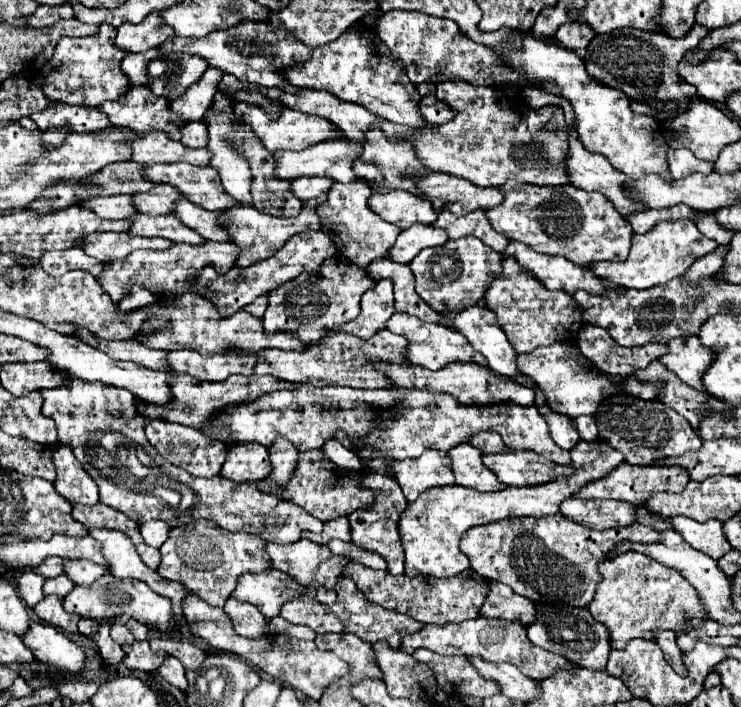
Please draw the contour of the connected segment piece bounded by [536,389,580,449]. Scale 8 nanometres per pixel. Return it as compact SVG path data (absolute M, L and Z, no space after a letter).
M536 389L536 407L542 411L542 415L546 415L548 423L550 423L550 435L552 439L562 447L562 449L572 449L580 437L578 437L578 431L574 427L574 421L566 415L558 415L558 413L552 413L548 407L544 407L546 401L544 401L544 395Z

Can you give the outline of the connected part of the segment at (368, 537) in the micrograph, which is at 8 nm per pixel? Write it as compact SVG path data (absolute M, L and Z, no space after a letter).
M362 471L360 485L366 487L374 495L374 507L356 509L354 513L348 515L350 529L352 529L352 543L360 549L382 555L382 559L388 563L390 575L402 575L404 573L404 555L402 555L402 545L398 539L398 519L400 519L400 513L406 509L408 501L404 497L400 485L388 475L380 475L374 471Z

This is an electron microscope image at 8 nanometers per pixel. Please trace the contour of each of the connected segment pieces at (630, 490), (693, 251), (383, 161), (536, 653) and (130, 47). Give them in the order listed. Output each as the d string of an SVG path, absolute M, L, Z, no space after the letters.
M620 463L606 477L586 483L580 491L574 493L574 497L580 497L580 499L620 499L620 501L628 501L632 505L644 505L646 499L650 499L652 495L658 495L664 491L666 493L682 491L682 487L686 487L688 481L690 481L690 477L686 475L686 469L682 469L682 467L638 467L638 465Z
M662 221L656 223L648 233L644 235L632 235L632 247L630 255L624 263L614 261L594 261L588 263L592 273L600 279L610 279L612 283L632 287L632 289L650 289L660 283L666 283L678 275L684 275L686 269L702 255L714 251L718 247L716 241L708 239L698 231L694 221Z
M370 129L366 133L362 157L366 161L378 163L382 171L386 171L386 187L376 189L380 193L390 189L404 189L418 195L418 191L414 191L414 183L410 183L408 179L402 179L402 171L406 171L406 167L414 167L416 171L428 173L428 169L418 165L418 159L410 143L392 143L378 129Z
M470 619L460 625L448 623L448 625L424 625L416 633L408 633L402 639L402 651L412 653L414 649L430 649L434 653L442 655L480 655L486 661L508 661L514 663L524 675L530 679L544 679L546 675L552 675L558 667L574 667L574 663L568 663L568 659L562 659L558 655L552 655L550 651L542 651L540 647L534 647L526 639L526 627L522 623L502 623L500 619Z
M154 11L138 25L122 23L114 45L126 53L142 53L158 47L158 43L164 43L170 37L174 37L174 31L170 31L170 27L162 27L162 23L158 23L158 11Z

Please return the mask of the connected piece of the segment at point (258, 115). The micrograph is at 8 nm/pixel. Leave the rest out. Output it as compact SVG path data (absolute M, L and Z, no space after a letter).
M232 99L232 111L238 119L244 117L244 125L248 125L254 131L254 135L260 139L260 143L268 151L276 151L276 149L302 151L304 147L316 145L320 141L330 139L330 135L334 135L334 131L330 131L330 121L328 119L322 119L322 117L316 117L316 115L306 115L302 111L294 111L294 109L286 109L286 107L282 107L278 113L270 113L264 107Z

